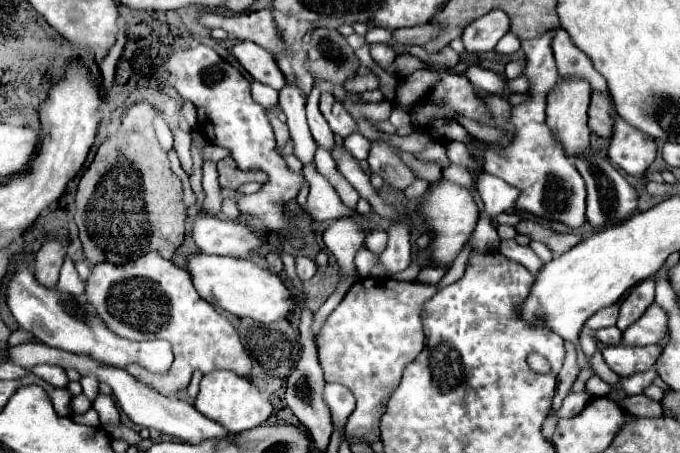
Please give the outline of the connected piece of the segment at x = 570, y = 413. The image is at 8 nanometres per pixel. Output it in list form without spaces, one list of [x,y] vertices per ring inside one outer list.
[[[579,391],[579,393],[569,393],[565,399],[563,399],[563,405],[559,409],[559,417],[575,417],[579,411],[583,411],[583,407],[587,405],[589,401],[589,393],[585,391]]]

